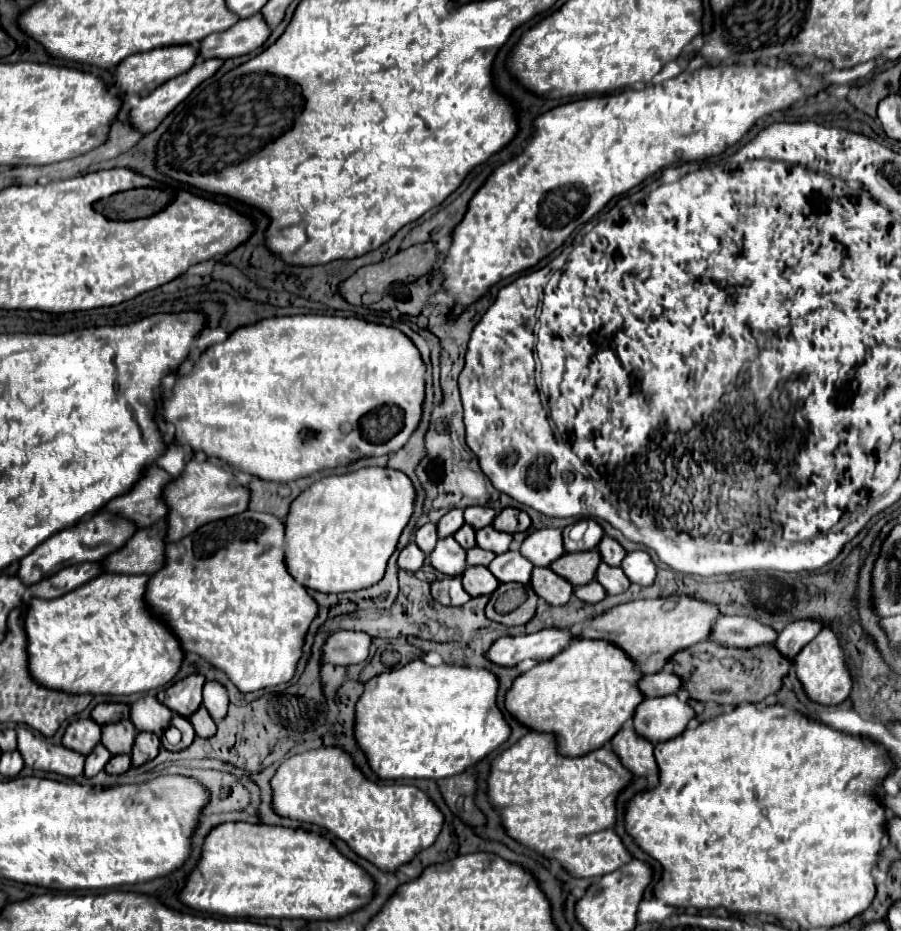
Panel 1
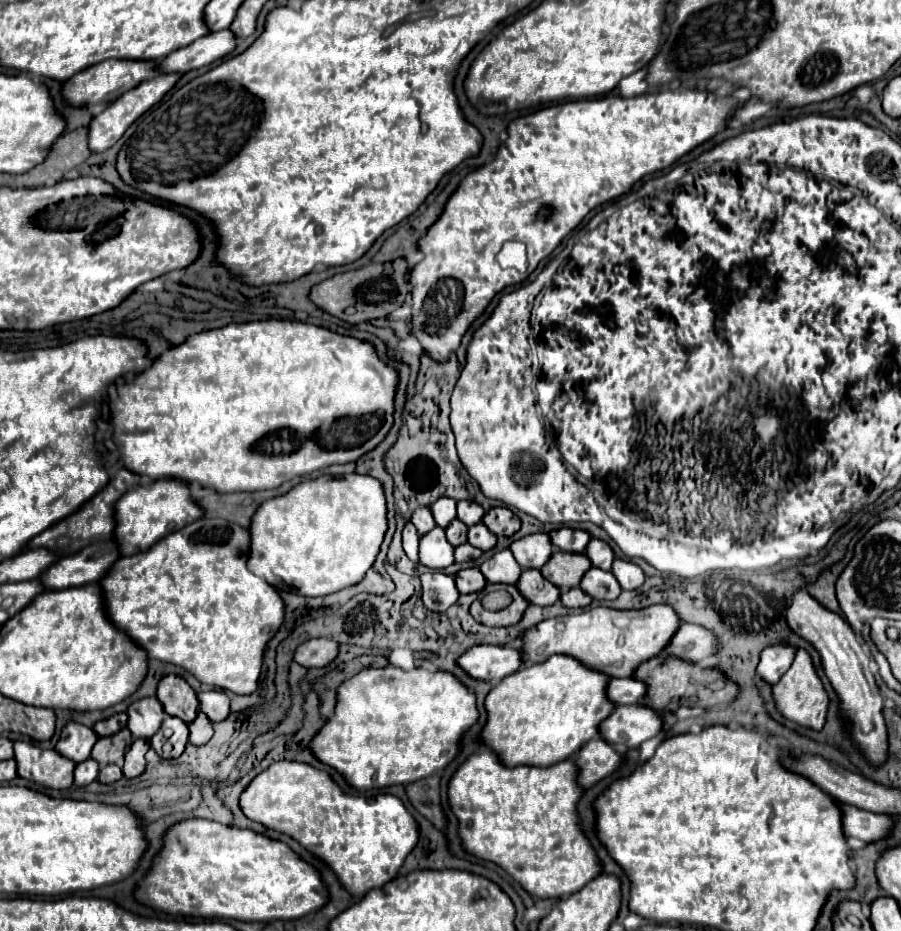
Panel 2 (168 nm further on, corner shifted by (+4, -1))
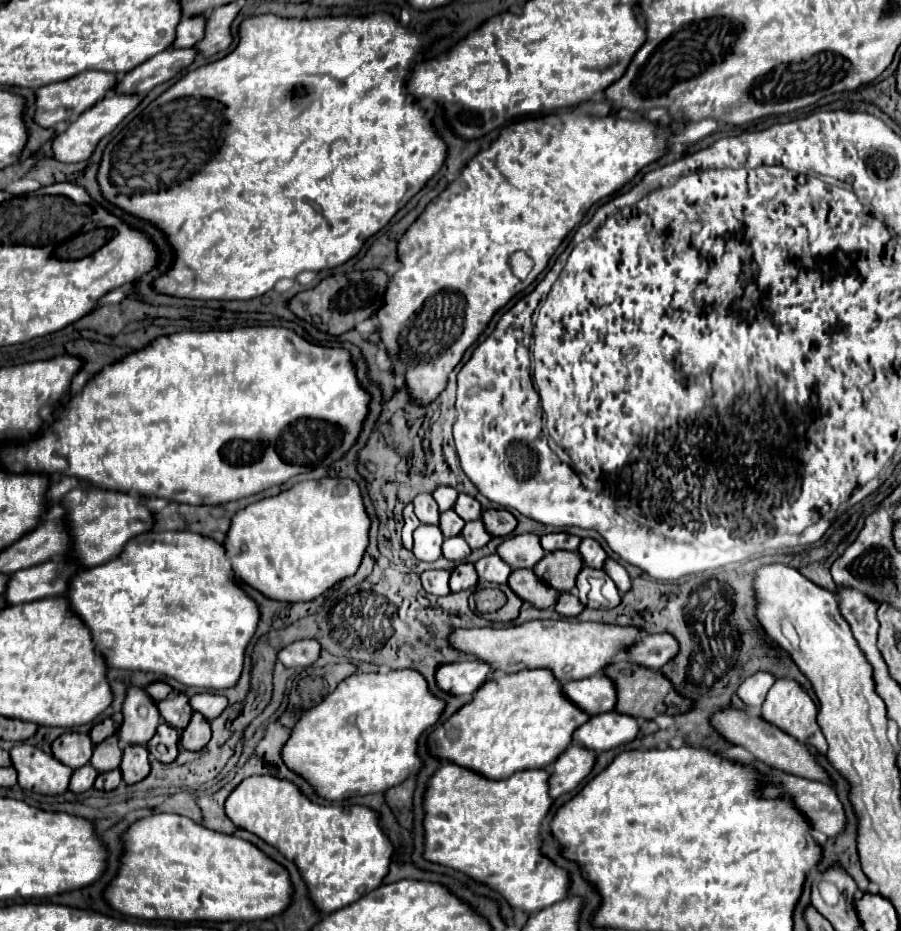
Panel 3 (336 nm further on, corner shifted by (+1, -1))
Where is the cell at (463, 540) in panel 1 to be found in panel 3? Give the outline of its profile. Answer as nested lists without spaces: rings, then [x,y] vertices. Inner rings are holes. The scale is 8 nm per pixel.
[[[448,510],[448,512],[440,514],[440,530],[442,530],[444,538],[458,536],[462,528],[464,528],[464,520],[454,510]]]

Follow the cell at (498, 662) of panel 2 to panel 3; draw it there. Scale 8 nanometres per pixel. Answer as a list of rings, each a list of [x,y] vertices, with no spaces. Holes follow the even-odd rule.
[[[480,660],[444,664],[436,670],[436,686],[438,690],[448,692],[452,696],[470,698],[480,688],[480,684],[488,680],[490,672],[492,668]]]

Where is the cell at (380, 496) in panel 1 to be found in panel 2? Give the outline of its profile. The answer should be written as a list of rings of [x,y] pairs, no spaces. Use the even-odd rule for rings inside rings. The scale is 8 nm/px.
[[[345,474],[345,476],[319,476],[305,480],[291,488],[285,496],[271,498],[259,506],[251,524],[251,556],[247,568],[263,576],[269,584],[281,590],[281,582],[287,588],[297,590],[301,596],[327,596],[359,584],[367,570],[373,566],[383,538],[387,532],[387,506],[383,484],[369,474]]]

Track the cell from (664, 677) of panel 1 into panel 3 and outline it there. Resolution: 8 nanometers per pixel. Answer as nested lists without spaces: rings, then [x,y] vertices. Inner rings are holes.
[[[602,674],[562,684],[562,692],[588,716],[610,712],[616,706],[616,688],[612,680]]]

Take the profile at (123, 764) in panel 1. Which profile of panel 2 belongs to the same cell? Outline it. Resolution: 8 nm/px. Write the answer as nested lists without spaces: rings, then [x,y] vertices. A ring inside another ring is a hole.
[[[115,764],[103,766],[103,768],[99,770],[99,782],[103,782],[103,784],[111,784],[111,782],[119,780],[121,776],[123,776],[123,772],[121,772],[121,768],[115,766]]]

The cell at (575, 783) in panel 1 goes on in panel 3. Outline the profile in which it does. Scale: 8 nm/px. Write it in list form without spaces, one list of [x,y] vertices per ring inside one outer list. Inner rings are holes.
[[[442,762],[428,778],[422,800],[422,858],[464,872],[498,892],[510,908],[526,914],[564,900],[566,872],[540,854],[540,824],[552,806],[548,776],[548,770],[522,770],[508,780],[488,780],[472,770]]]

